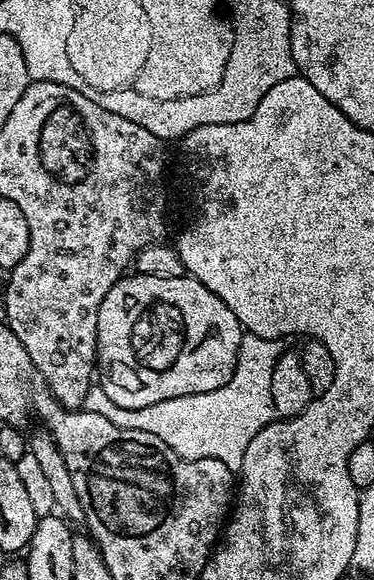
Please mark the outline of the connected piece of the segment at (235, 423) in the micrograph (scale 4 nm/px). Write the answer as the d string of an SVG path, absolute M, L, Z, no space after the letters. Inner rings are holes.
M243 333L233 376L228 384L212 392L160 400L160 404L152 404L148 408L120 408L120 404L112 404L112 400L108 400L101 385L94 384L86 397L85 409L112 420L112 424L120 428L160 436L160 440L164 440L164 444L168 444L168 448L182 458L215 458L228 464L230 470L238 472L242 468L244 452L248 452L248 444L252 444L252 436L256 436L256 432L260 432L269 422L275 421L272 370L283 352L284 342L281 338Z

